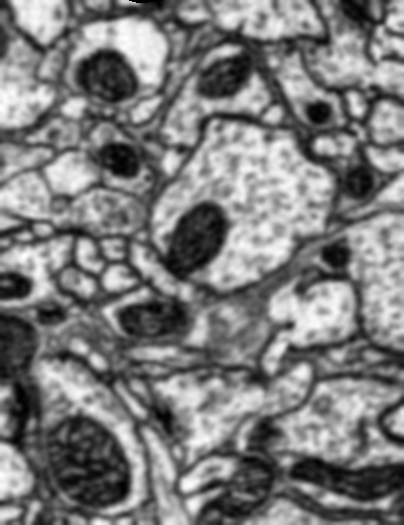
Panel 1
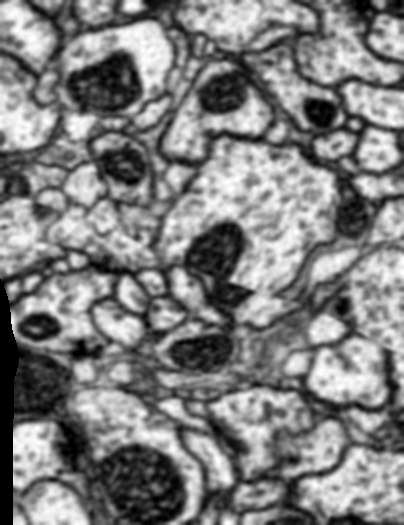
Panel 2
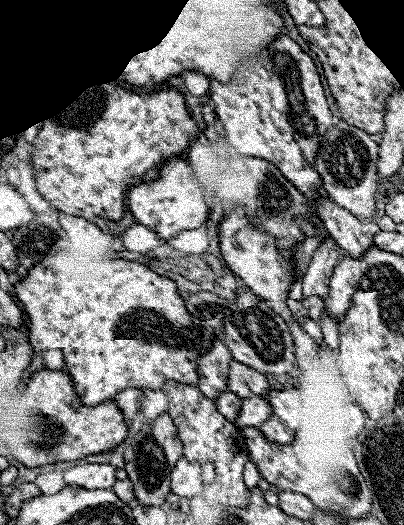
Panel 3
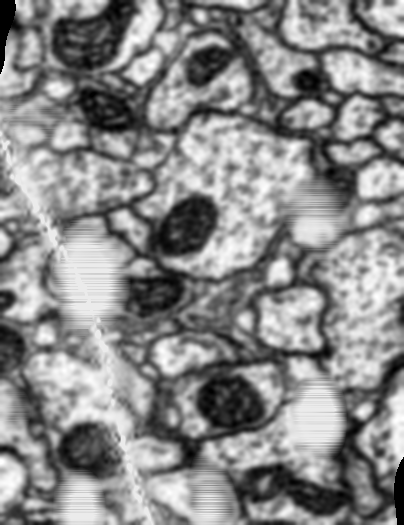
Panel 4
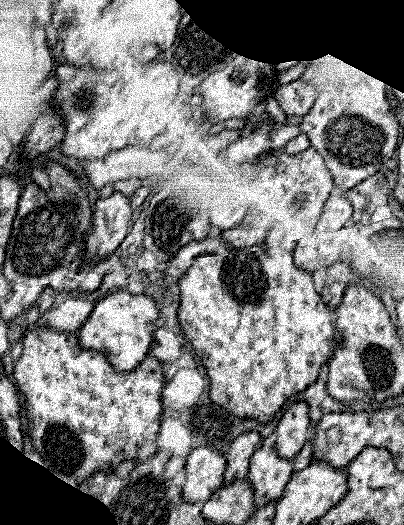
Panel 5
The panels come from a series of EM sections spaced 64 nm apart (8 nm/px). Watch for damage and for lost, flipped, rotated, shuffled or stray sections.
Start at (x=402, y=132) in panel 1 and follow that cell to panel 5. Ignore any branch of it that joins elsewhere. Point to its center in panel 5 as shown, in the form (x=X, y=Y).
(x=268, y=474)

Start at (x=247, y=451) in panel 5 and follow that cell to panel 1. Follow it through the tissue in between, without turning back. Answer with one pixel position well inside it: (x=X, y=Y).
(x=387, y=160)

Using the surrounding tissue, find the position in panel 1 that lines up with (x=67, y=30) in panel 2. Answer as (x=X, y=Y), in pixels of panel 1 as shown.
(x=67, y=12)

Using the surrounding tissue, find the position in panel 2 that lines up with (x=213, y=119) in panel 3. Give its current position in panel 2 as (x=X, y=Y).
(x=387, y=449)

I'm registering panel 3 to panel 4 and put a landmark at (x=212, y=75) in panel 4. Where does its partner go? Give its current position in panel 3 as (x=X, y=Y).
(x=53, y=420)

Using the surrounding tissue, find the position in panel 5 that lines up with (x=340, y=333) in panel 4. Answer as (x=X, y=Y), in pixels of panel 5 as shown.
(x=80, y=368)

